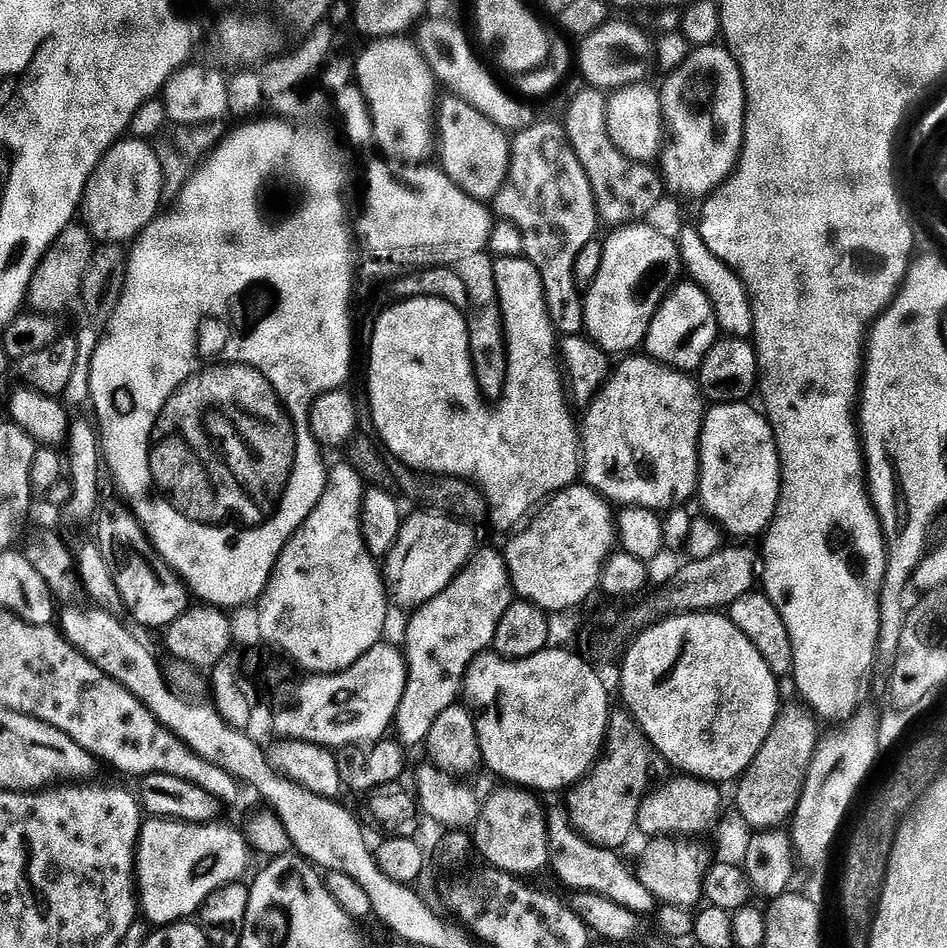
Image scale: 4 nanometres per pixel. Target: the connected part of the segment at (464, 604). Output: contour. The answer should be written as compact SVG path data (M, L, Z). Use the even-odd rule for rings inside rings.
M447 588L442 590L442 594L438 594L436 599L426 602L411 613L408 648L406 647L408 685L392 727L403 745L410 746L412 742L423 743L440 714L457 705L463 695L464 679L468 675L469 667L477 656L487 653L487 648L491 649L495 645L498 626L513 602L514 596L464 596L464 588L460 588L460 596L448 596Z

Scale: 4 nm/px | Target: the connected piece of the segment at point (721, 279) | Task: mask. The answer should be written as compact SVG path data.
M683 225L676 235L676 241L680 250L681 265L686 272L689 272L689 279L709 296L715 308L715 318L721 333L727 337L745 339L751 337L755 331L753 310L746 287L738 273L710 252L697 227Z

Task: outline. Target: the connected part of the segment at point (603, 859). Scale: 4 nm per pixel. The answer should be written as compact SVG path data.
M549 807L547 813L550 868L551 871L556 871L557 878L566 887L572 888L573 893L597 892L600 896L618 902L618 906L637 914L657 911L658 902L650 894L650 890L646 890L646 886L642 886L639 875L633 869L631 872L624 865L624 860L620 854L617 854L613 849L592 844L585 836L581 836L573 828L572 821L563 807Z

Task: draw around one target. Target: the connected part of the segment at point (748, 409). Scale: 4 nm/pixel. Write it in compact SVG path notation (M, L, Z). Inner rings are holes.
M747 401L711 405L697 444L700 466L697 497L703 510L730 536L761 537L772 524L770 510L783 489L783 464L771 419Z

